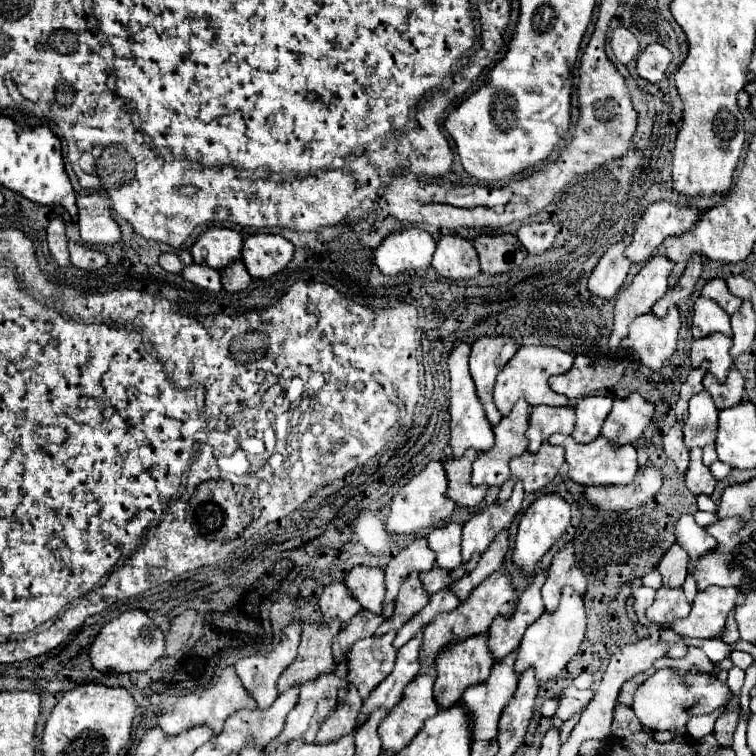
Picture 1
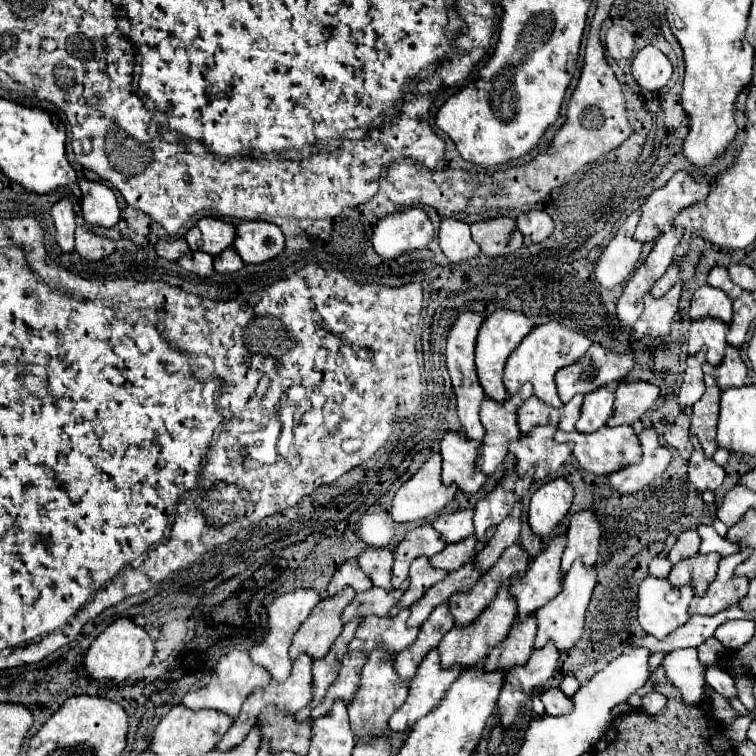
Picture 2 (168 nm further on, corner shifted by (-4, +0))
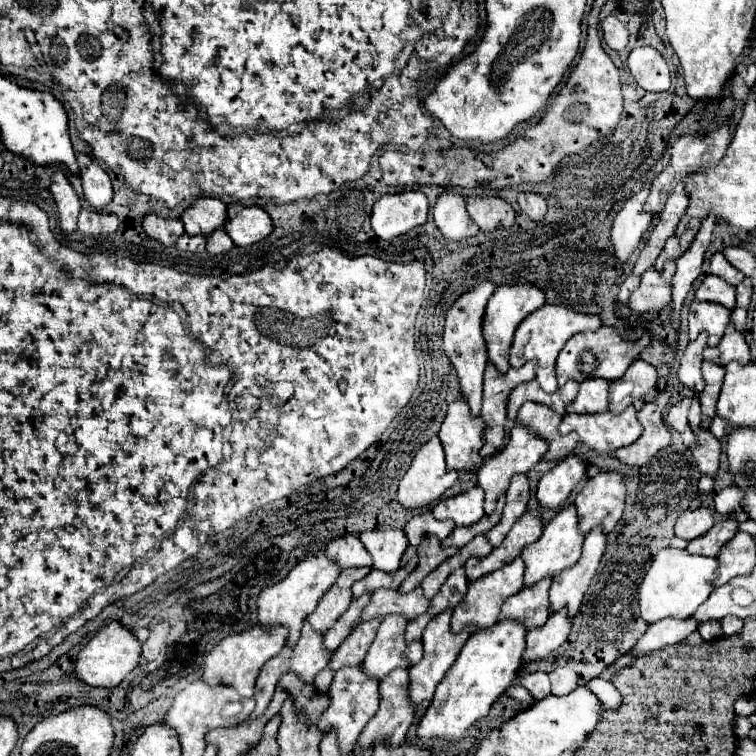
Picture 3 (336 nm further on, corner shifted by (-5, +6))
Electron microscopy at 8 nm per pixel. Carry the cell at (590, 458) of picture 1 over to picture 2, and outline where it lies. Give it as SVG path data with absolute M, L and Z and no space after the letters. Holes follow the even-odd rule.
M603 426L591 434L583 434L577 430L573 430L573 432L557 430L555 440L557 442L573 440L573 444L575 444L573 456L579 460L583 470L593 472L593 474L611 474L611 472L625 468L627 464L635 464L637 460L641 460L641 444L639 444L639 438L637 438L633 426L615 426L615 428Z

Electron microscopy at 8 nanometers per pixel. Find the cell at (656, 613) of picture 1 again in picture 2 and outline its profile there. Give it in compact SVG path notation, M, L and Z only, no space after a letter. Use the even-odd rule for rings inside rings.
M713 552L685 558L673 566L673 570L669 572L669 580L675 586L693 584L695 594L701 596L705 592L705 588L709 588L709 582L713 580L713 576L717 574L719 560L721 560L721 556L713 554Z

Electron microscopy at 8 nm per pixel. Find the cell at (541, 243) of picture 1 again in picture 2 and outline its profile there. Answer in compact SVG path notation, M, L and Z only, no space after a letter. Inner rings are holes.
M531 210L517 216L517 228L525 238L541 242L553 232L553 220L545 210Z

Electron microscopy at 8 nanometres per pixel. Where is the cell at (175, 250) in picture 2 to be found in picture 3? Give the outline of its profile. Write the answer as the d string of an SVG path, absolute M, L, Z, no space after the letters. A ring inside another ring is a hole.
M154 214L146 216L142 226L152 240L158 240L164 246L174 246L176 240L184 234L184 224L180 220L166 220Z

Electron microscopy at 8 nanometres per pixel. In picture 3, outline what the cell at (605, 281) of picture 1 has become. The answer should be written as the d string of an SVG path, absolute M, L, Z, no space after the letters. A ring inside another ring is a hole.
M648 188L634 194L624 204L624 208L618 212L618 216L612 224L610 242L614 248L614 258L618 262L626 262L630 258L630 254L638 248L642 234L648 230L648 226L652 222L650 214L646 214L642 208L646 196L648 196Z

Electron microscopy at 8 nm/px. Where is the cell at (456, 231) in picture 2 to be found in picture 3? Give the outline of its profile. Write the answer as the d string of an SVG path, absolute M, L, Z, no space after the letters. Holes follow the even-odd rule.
M444 192L434 204L434 222L442 236L450 242L462 242L478 234L478 226L470 220L464 198L460 194Z

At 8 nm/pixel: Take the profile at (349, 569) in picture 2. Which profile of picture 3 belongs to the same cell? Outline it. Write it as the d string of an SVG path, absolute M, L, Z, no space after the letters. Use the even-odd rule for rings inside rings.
M348 534L342 538L336 538L328 544L326 556L340 566L340 570L348 568L374 568L374 562L368 554L368 550L362 546L358 534Z

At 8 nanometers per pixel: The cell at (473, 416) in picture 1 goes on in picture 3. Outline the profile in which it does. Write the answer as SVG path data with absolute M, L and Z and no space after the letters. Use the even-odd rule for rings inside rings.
M484 282L476 286L474 290L462 294L452 308L446 314L446 326L444 326L444 352L450 358L450 364L454 366L462 396L466 398L466 404L470 406L472 416L480 416L480 402L482 402L482 374L486 368L486 344L482 338L482 316L484 308L494 292L492 282Z

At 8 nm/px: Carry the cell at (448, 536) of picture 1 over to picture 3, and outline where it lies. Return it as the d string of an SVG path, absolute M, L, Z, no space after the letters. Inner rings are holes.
M480 486L448 500L440 500L432 510L436 520L452 520L456 526L472 526L484 516L484 494Z

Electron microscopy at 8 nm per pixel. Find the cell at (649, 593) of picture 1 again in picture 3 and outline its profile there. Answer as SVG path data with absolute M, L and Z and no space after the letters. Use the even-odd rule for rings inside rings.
M672 548L660 550L654 556L652 566L640 584L640 592L638 592L640 616L648 624L654 624L664 618L682 620L682 618L692 616L696 612L696 608L712 592L710 578L714 578L714 566L718 566L716 558L692 556L692 554L686 554L686 550L672 550Z

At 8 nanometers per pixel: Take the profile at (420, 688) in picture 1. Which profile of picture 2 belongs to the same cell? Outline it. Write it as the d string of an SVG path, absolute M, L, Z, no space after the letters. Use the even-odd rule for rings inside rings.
M433 648L433 652L429 652L421 662L421 668L417 668L405 704L401 704L401 708L397 708L389 718L391 732L407 732L419 718L431 712L459 674L459 668L441 668L439 652Z

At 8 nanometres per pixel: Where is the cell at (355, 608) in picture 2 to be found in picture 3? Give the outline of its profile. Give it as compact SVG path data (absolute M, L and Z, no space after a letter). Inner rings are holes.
M412 558L412 568L410 566L404 566L400 568L398 572L394 574L382 574L380 570L372 570L366 578L354 582L352 586L352 596L354 598L360 598L364 592L374 592L374 590L380 590L380 588L390 588L390 590L398 590L398 586L402 584L402 580L410 574L410 570L416 568L416 558Z

